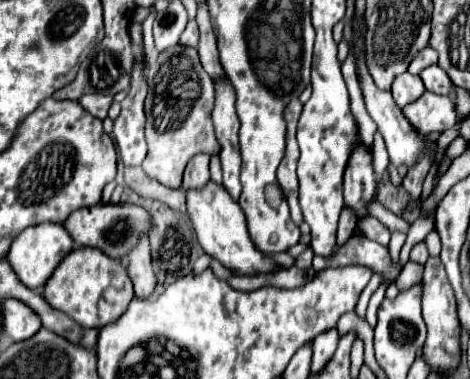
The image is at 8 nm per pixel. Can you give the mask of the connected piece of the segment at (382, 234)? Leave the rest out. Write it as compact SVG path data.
M366 216L366 218L360 218L358 220L358 230L362 232L362 236L378 242L378 244L384 244L388 246L388 240L390 240L390 232L384 224L380 224L376 218L372 216Z

